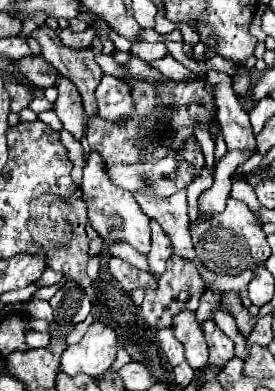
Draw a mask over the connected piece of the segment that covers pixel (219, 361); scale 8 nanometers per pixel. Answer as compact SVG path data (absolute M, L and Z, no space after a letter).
M212 320L202 322L200 328L202 328L208 348L210 348L210 364L224 366L234 356L234 342Z

